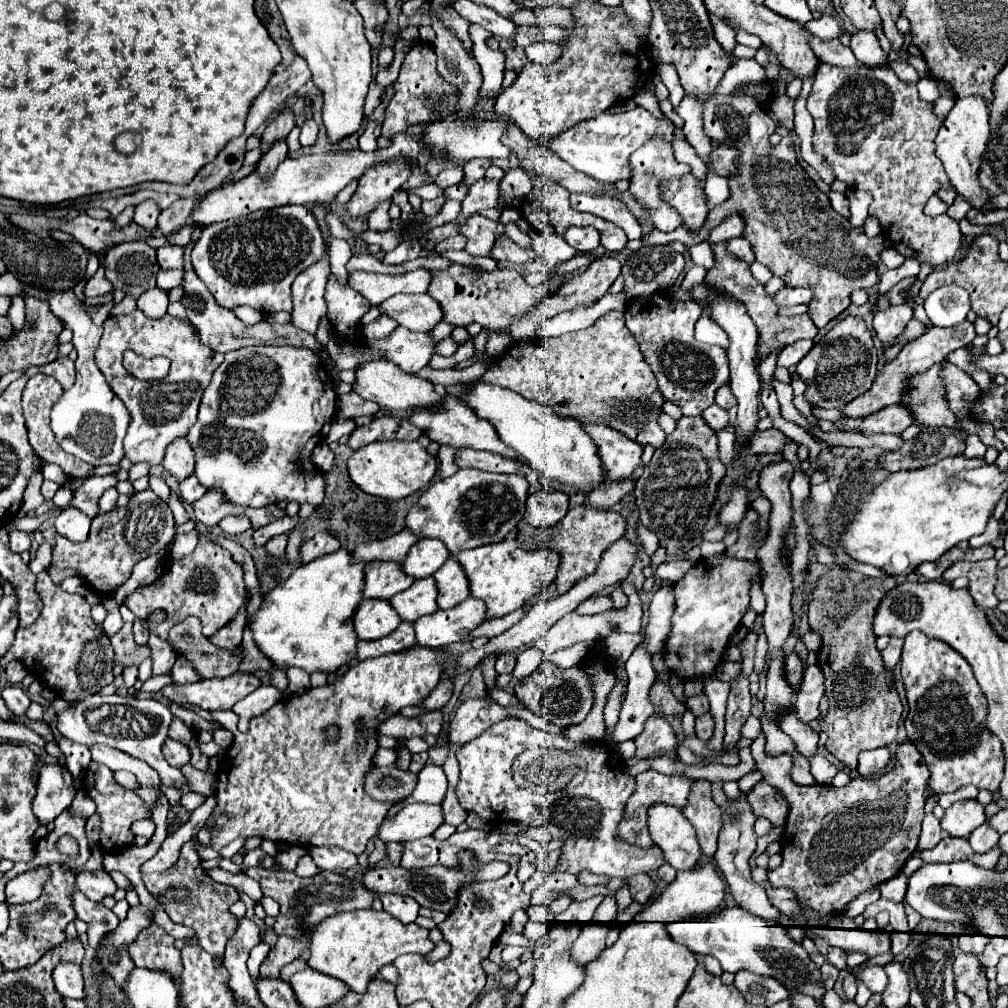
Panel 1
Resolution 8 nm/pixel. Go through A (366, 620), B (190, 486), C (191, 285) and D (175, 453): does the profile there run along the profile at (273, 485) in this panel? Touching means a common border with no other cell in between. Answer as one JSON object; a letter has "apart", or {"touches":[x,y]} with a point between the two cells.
{"A":"apart","B":{"touches":[200,482]},"C":{"touches":[266,344]},"D":{"touches":[193,454]}}

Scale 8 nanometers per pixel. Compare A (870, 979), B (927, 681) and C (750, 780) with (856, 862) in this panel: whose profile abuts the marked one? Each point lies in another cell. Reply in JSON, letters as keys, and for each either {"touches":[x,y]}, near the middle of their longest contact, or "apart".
{"A":"apart","B":{"touches":[923,758]},"C":{"touches":[762,773]}}

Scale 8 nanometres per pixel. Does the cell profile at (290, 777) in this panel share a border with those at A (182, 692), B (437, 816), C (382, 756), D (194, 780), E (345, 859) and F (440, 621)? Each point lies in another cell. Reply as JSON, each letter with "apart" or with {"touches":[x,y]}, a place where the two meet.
{"A":{"touches":[220,710]},"B":{"touches":[379,826]},"C":{"touches":[373,755]},"D":{"touches":[216,783]},"E":{"touches":[336,847]},"F":{"touches":[427,646]}}

